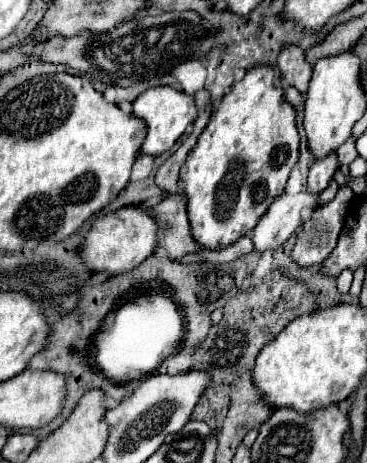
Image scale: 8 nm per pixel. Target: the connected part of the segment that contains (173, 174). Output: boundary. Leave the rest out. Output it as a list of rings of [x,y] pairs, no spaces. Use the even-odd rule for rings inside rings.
[[[182,144],[156,172],[156,184],[160,186],[162,192],[166,194],[178,194],[178,172],[180,164],[184,164],[186,154],[194,148],[196,144]]]

